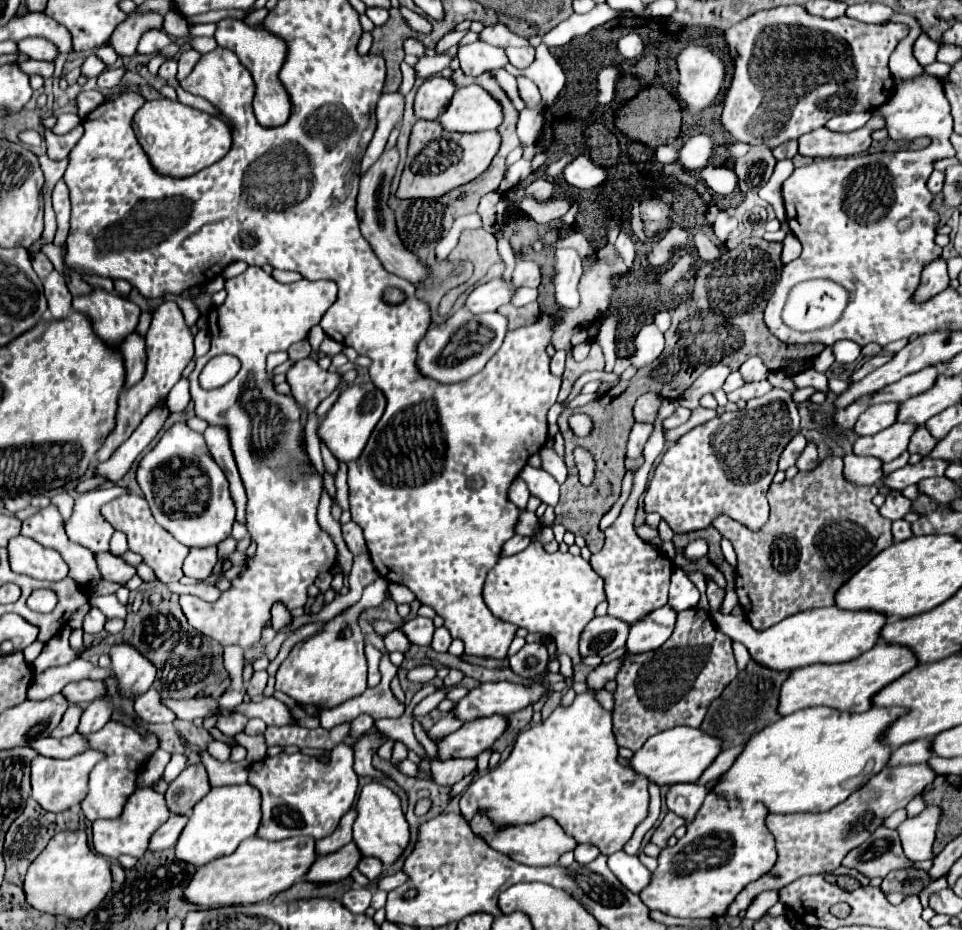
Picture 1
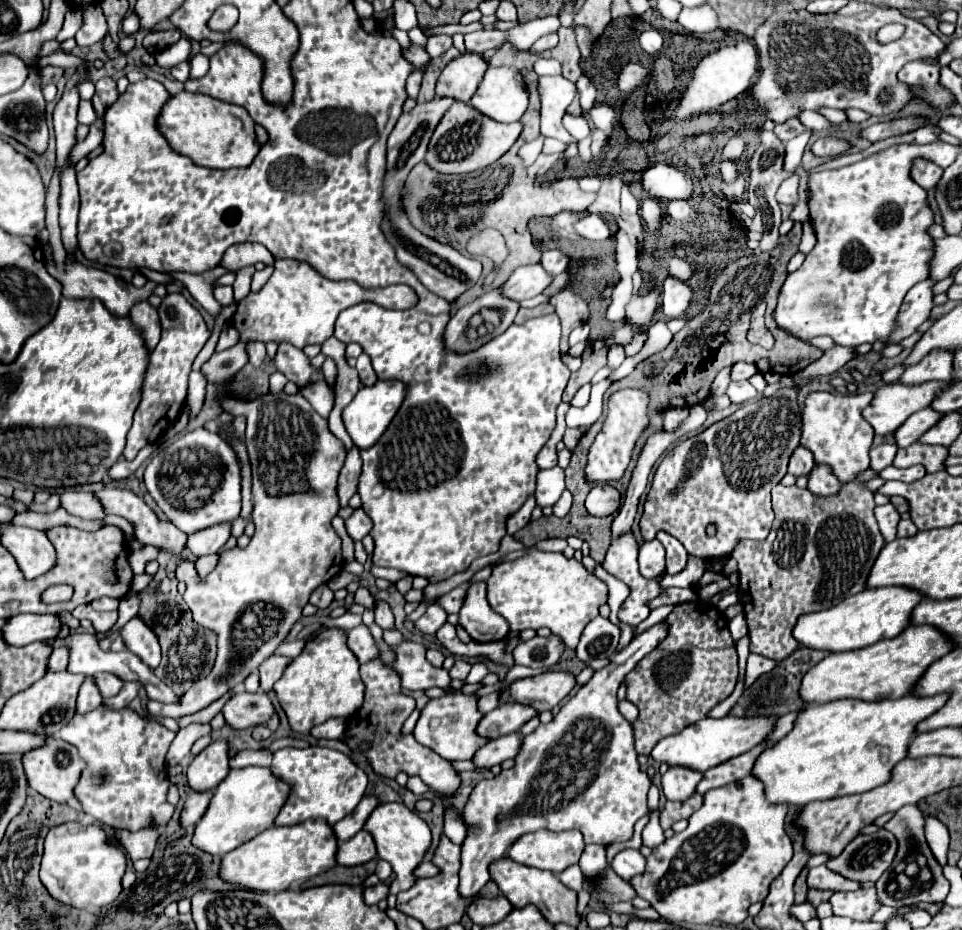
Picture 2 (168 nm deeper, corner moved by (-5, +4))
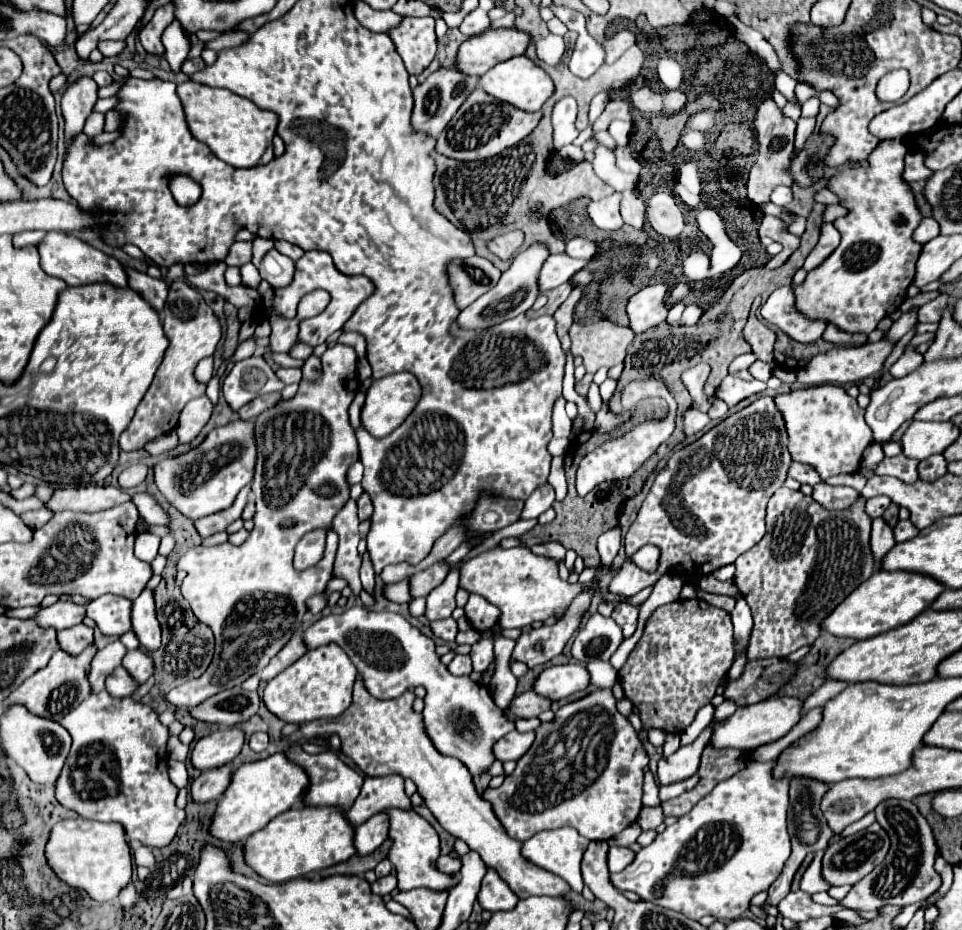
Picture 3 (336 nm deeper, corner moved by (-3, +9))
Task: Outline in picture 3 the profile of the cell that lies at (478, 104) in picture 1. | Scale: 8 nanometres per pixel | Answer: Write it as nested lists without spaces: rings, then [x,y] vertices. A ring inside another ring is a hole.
[[[519,55],[519,57],[511,57],[499,65],[495,65],[493,69],[489,69],[481,79],[479,79],[479,87],[483,91],[487,91],[489,95],[495,95],[495,99],[503,101],[503,103],[511,103],[515,107],[523,107],[523,111],[539,111],[543,107],[543,103],[555,93],[555,83],[553,79],[539,67],[535,65],[529,57]]]

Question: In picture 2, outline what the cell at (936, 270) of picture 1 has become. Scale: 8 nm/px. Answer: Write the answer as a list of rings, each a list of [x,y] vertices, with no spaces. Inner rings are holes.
[[[927,278],[919,284],[915,284],[907,292],[907,296],[901,304],[897,332],[893,332],[893,340],[889,340],[889,344],[897,344],[905,336],[913,334],[917,330],[917,326],[921,326],[929,318],[929,312],[933,308],[933,286],[935,286],[935,280]]]

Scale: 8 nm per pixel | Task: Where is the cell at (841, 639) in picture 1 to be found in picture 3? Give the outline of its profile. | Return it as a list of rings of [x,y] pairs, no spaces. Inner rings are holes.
[[[879,571],[871,575],[865,583],[861,583],[835,611],[823,621],[823,629],[833,635],[867,639],[899,625],[909,623],[921,611],[929,609],[931,603],[945,591],[945,585],[929,575],[913,573],[913,571]]]

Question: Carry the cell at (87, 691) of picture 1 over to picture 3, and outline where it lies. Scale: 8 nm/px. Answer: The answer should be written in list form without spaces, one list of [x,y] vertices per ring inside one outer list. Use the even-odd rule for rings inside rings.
[[[117,667],[107,677],[107,691],[113,697],[131,697],[139,689],[139,683],[127,673],[125,667]]]

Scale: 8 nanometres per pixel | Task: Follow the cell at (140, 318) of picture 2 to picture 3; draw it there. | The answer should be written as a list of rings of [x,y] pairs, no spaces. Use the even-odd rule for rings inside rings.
[[[127,267],[125,271],[127,271],[129,287],[135,289],[135,291],[139,291],[157,311],[161,311],[163,305],[165,305],[167,293],[169,293],[169,285],[163,279],[149,277],[147,273],[139,273],[139,271],[131,269],[131,267]]]

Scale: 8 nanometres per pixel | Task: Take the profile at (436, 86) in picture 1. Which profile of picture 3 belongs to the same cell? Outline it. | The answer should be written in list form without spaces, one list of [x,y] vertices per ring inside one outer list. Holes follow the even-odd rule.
[[[489,29],[485,35],[477,35],[467,39],[459,47],[459,71],[467,71],[467,75],[485,75],[493,65],[507,61],[515,55],[523,55],[527,45],[531,43],[531,35],[517,29]]]

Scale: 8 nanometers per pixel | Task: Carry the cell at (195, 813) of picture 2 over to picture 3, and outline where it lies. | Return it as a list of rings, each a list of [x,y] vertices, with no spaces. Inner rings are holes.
[[[223,765],[217,769],[207,769],[203,771],[193,783],[191,783],[191,797],[197,803],[207,803],[215,801],[223,795],[227,785],[231,783],[231,765]]]

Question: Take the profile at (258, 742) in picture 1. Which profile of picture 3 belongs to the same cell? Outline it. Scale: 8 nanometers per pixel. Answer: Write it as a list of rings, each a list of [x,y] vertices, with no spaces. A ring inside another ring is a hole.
[[[327,645],[319,649],[307,651],[301,659],[297,659],[291,667],[281,671],[277,677],[273,677],[265,691],[263,691],[263,703],[265,707],[279,717],[285,723],[307,723],[321,717],[337,717],[351,705],[351,691],[357,679],[355,665],[347,657],[347,653],[341,647]]]

